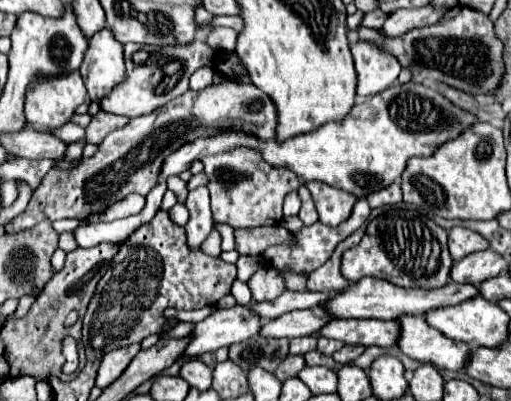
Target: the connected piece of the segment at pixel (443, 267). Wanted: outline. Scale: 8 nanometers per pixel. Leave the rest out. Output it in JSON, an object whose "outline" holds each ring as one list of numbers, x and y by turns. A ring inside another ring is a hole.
{"outline":[[391,208,391,212,373,218,359,246,347,250,341,262,341,274,349,282,365,276,383,278,403,288,441,288,449,282,453,260,447,250,447,230,417,210]]}

